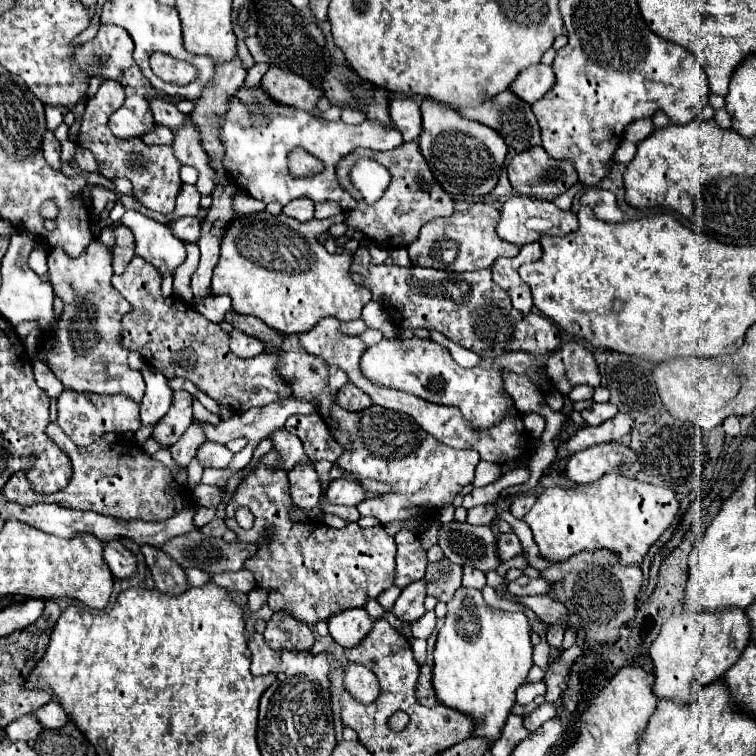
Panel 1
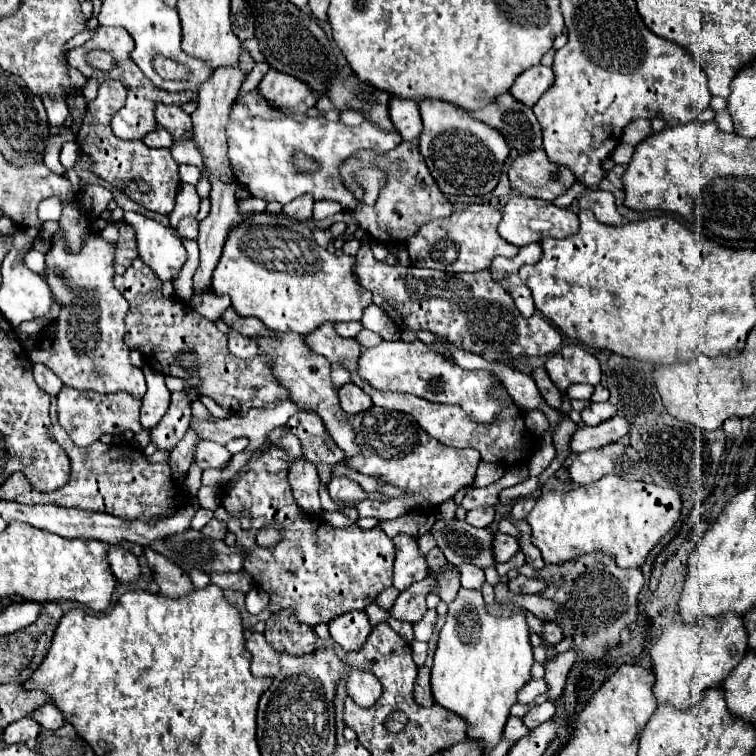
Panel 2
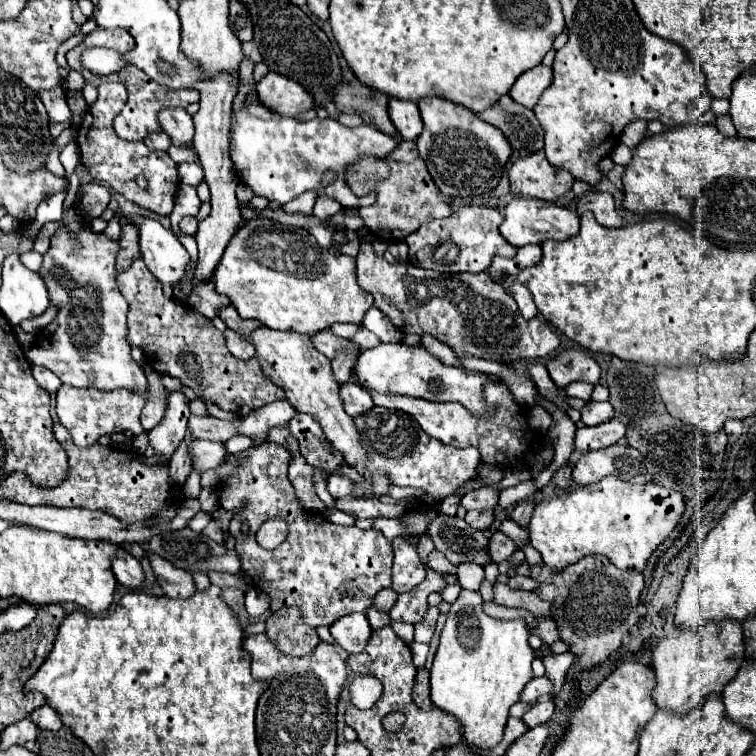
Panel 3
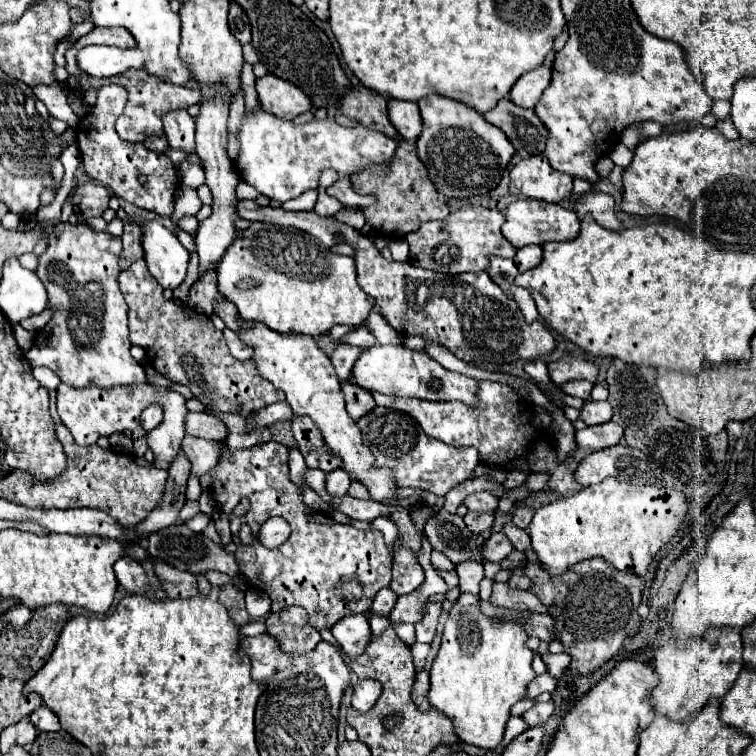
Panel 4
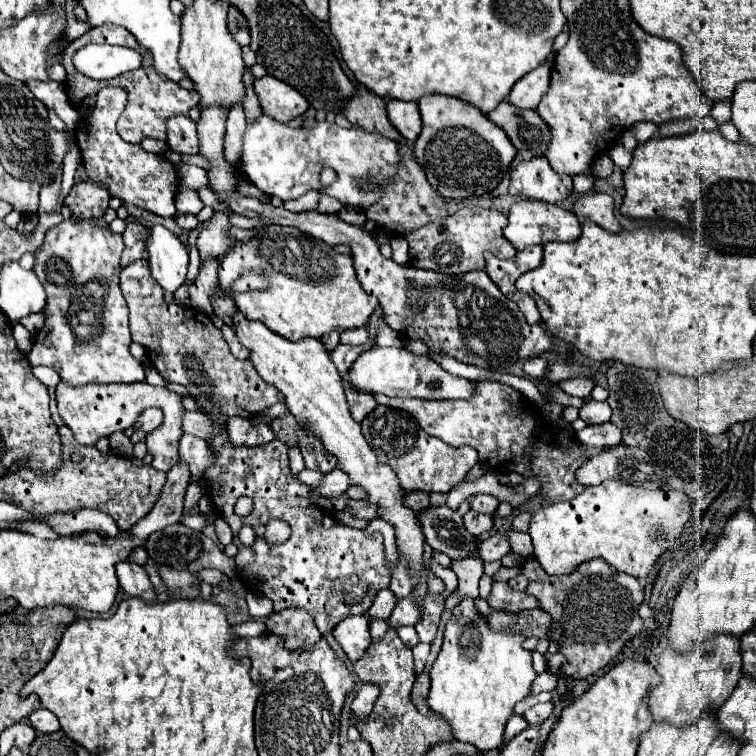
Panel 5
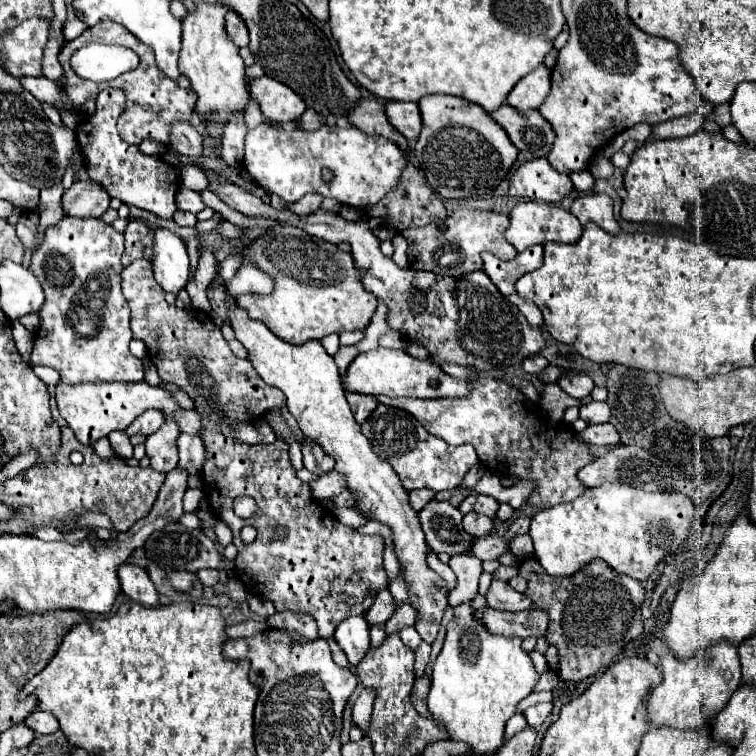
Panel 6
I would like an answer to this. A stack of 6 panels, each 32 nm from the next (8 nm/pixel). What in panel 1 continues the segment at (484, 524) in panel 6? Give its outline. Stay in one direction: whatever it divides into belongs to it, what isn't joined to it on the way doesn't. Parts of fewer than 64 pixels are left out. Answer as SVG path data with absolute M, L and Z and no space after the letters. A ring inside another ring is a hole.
M484 504L484 506L474 506L468 510L468 524L482 526L482 524L492 524L496 518L496 506L494 504Z

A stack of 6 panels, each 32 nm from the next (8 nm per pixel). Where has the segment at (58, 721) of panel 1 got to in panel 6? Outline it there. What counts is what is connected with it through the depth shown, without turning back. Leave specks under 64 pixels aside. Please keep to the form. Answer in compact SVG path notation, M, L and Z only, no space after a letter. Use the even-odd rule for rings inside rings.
M36 710L32 712L26 720L24 720L36 734L52 734L58 730L58 720L44 710Z

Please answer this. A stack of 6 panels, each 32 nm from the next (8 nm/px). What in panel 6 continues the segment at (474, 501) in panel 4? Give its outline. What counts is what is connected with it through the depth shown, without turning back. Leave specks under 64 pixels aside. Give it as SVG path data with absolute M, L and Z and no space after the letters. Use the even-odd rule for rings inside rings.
M480 494L480 496L476 498L474 510L476 510L478 514L484 514L484 516L490 516L490 518L494 518L494 516L496 516L496 510L498 510L498 506L500 506L500 504L498 504L498 500L496 500L496 498Z

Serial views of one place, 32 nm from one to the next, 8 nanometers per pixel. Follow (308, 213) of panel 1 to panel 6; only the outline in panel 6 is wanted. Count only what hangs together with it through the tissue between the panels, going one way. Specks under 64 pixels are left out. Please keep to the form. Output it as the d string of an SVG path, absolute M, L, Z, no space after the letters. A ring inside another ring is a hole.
M310 192L306 196L302 196L300 200L288 204L288 210L290 212L296 212L296 214L308 214L308 212L316 212L320 208L320 202L322 202L322 196L316 194L316 192Z

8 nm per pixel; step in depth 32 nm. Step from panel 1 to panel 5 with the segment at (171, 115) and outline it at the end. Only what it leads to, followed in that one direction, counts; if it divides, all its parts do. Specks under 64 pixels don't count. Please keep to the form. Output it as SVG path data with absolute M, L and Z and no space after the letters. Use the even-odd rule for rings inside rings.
M178 114L166 120L168 146L180 154L198 154L196 152L196 124L190 116Z

